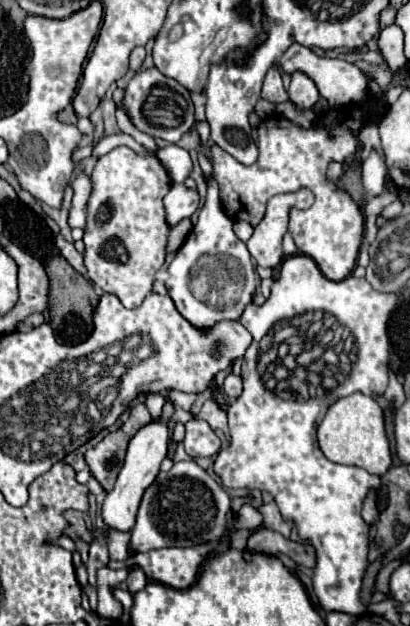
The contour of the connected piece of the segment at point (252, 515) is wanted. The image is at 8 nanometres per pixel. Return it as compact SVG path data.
M245 504L233 518L235 528L257 528L263 524L263 516L259 510L255 510L251 504Z

